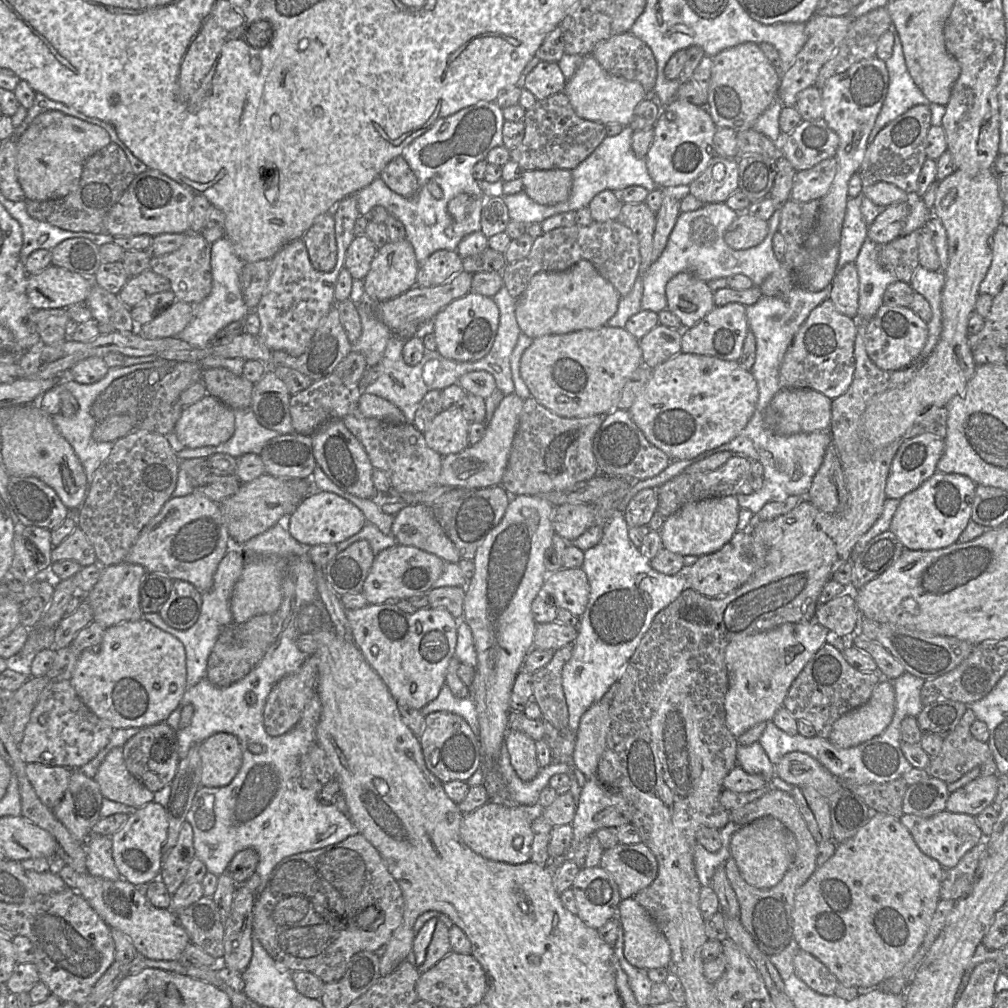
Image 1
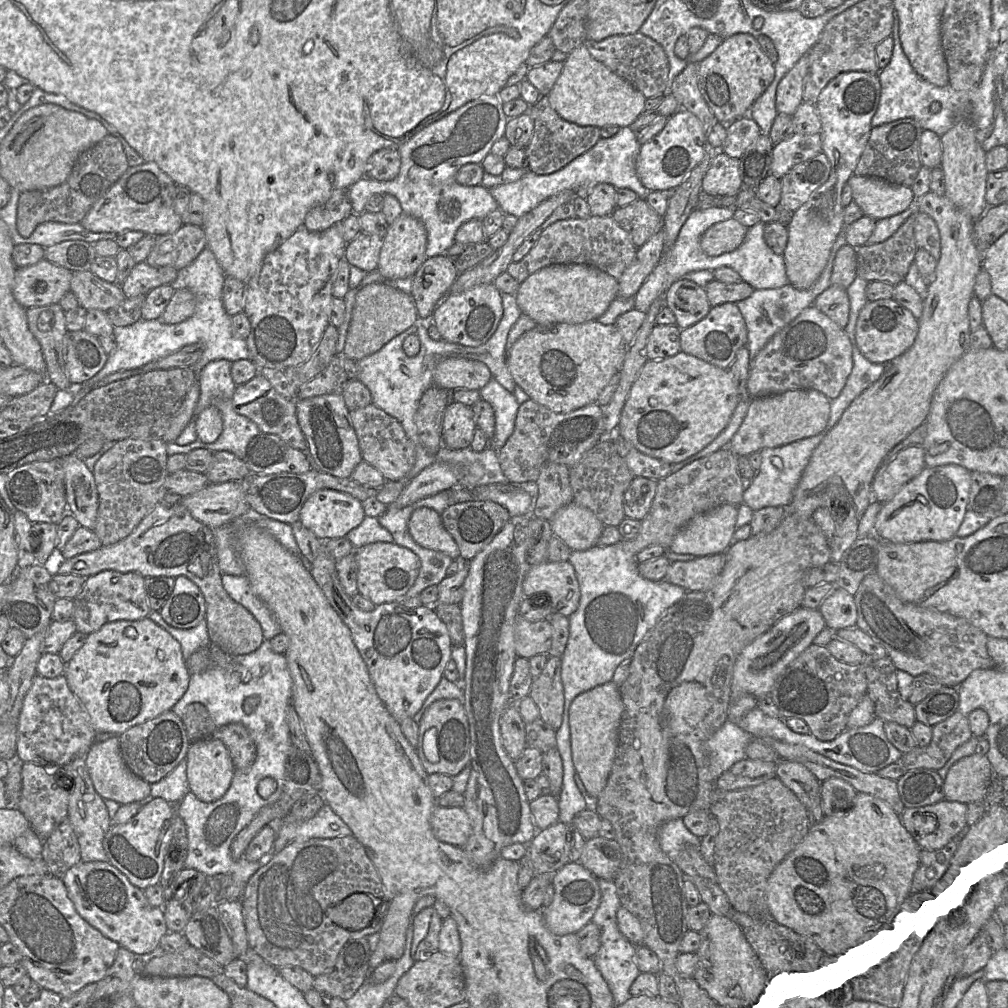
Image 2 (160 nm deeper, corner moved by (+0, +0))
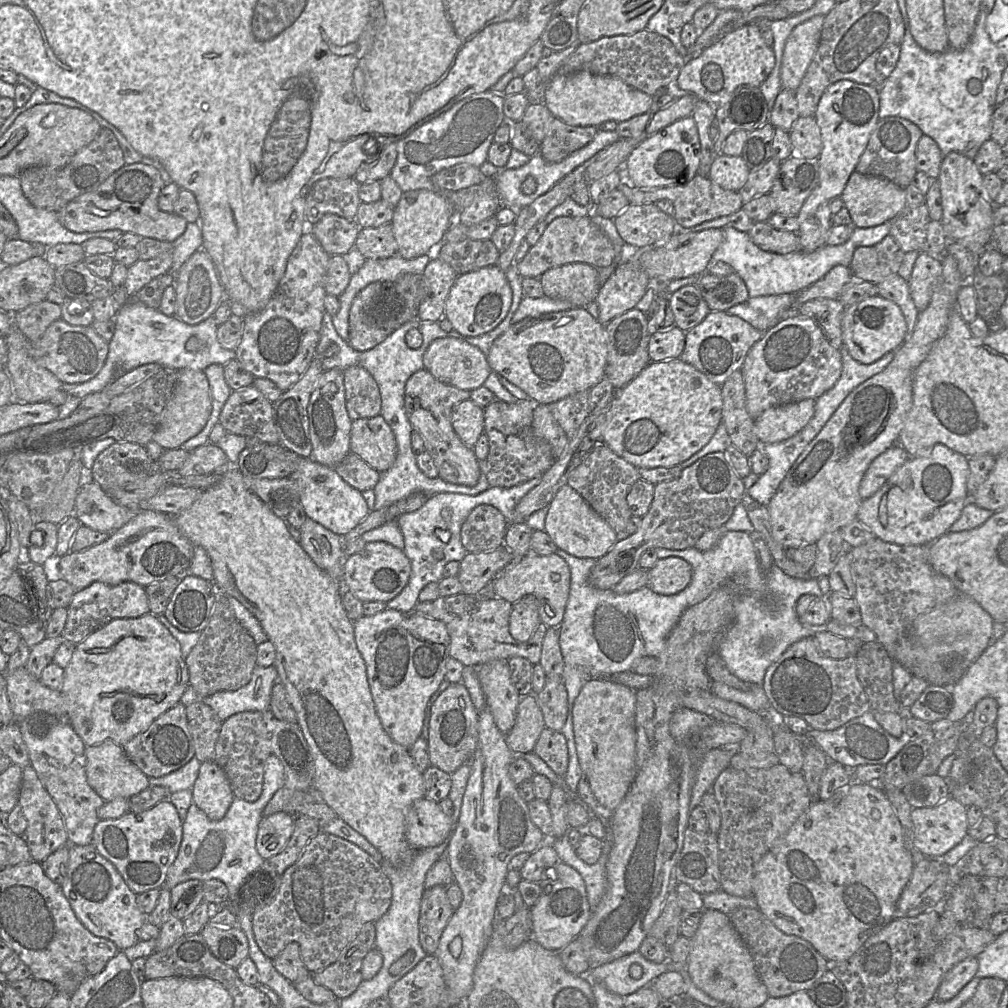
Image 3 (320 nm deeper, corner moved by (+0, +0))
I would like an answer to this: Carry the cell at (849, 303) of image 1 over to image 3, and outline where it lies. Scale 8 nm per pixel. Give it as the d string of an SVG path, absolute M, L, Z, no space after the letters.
M817 298L796 307L793 313L813 319L828 342L840 350L843 346L841 317L844 309L838 299Z

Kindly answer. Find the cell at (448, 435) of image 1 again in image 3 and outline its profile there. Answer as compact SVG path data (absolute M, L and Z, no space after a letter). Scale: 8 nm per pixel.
M470 399L461 401L452 409L451 423L461 441L473 448L484 432L484 408Z

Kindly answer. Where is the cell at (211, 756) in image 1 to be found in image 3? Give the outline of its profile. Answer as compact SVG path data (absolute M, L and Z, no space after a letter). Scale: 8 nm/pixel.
M215 761L201 763L191 790L193 803L212 821L223 819L235 798L225 772Z

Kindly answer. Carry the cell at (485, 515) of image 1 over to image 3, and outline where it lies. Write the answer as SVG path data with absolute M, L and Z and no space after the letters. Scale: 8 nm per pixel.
M492 505L475 507L461 527L461 542L469 553L487 552L504 545L507 519Z

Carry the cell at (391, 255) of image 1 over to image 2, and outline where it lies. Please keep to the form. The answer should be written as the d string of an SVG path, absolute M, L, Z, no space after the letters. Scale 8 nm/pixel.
M402 212L383 238L377 271L386 279L413 277L426 257L424 224Z

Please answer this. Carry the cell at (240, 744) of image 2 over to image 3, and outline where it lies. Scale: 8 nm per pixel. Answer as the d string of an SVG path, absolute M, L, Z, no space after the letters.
M270 710L240 712L222 723L214 761L225 772L236 798L254 802L260 797L265 763L270 755L278 757L284 767L284 784L267 803L263 816L277 812L291 814L293 794L313 787L314 778L312 755L298 724L278 720Z

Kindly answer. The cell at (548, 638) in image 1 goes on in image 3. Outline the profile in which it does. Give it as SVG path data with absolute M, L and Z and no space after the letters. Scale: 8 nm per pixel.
M462 593L440 596L433 601L418 602L414 608L414 612L445 624L450 637L449 656L464 666L476 666L494 660L509 660L515 656L524 657L535 665L540 661L548 626L541 622L528 641L519 642L509 632L511 610L510 602L493 595L471 596Z

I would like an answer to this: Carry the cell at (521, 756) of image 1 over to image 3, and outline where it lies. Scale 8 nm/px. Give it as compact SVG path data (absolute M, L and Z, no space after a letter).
M494 660L475 667L486 707L498 729L506 735L514 726L521 699L511 682L508 660Z

